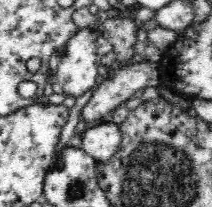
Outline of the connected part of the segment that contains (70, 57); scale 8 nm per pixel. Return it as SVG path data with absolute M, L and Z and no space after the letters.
M96 29L80 30L71 40L66 54L61 58L57 78L65 97L79 98L96 84L98 55L94 47Z

